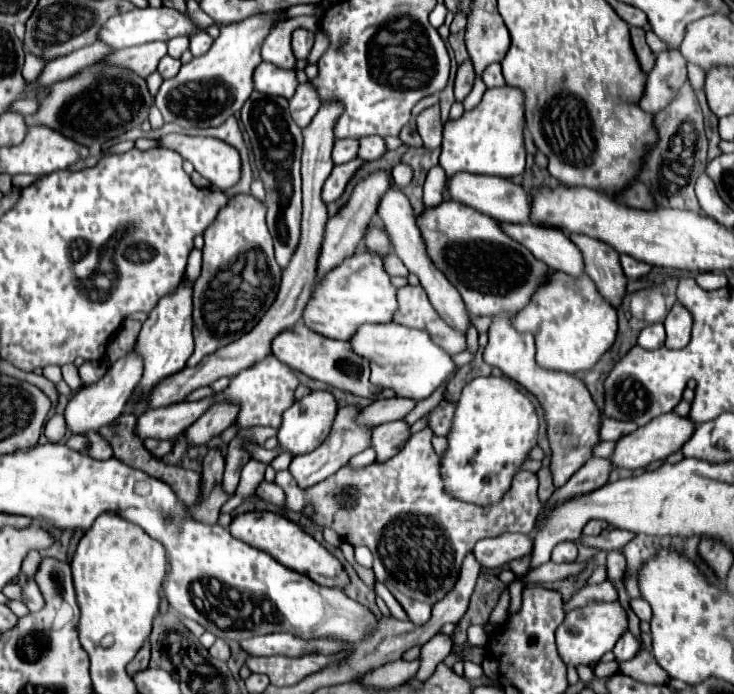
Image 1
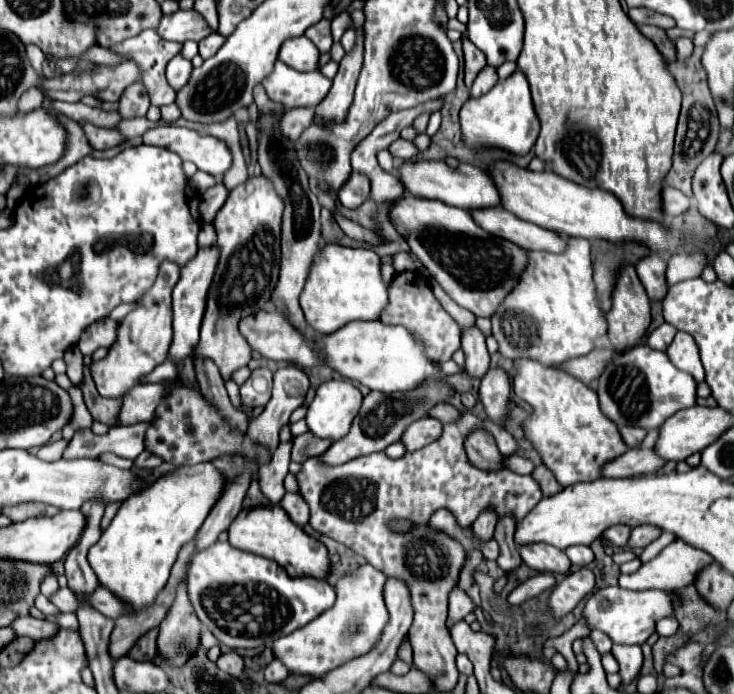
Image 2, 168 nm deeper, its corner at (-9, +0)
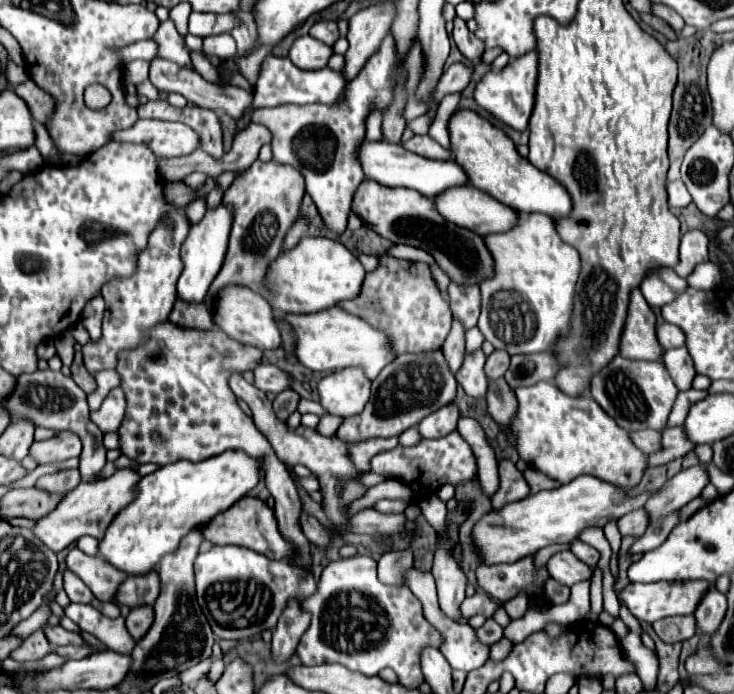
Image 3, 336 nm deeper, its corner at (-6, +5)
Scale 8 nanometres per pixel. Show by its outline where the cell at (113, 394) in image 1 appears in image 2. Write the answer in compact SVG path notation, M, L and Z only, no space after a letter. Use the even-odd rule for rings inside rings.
M163 260L155 284L137 300L137 306L119 322L117 338L109 348L109 354L91 364L91 376L97 390L105 398L121 398L129 388L137 386L137 380L151 372L157 364L167 360L167 348L171 346L171 292L181 276L179 264Z

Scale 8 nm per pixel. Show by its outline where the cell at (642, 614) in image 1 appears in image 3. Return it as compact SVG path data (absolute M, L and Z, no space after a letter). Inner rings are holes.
M694 615L666 617L656 621L652 627L664 643L676 643L676 641L686 641L696 633L696 619Z

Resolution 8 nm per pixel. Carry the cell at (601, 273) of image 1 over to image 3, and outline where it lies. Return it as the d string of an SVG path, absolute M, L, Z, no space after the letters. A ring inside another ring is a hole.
M632 289L628 303L628 317L620 337L620 355L628 359L660 359L660 351L662 347L658 347L656 343L656 317L646 299L642 297L640 289Z

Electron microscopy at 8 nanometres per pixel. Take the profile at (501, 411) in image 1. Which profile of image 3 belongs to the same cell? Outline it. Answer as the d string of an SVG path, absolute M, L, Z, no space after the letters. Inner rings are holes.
M494 351L488 359L486 359L486 377L488 379L500 379L504 377L506 369L508 369L508 363L510 363L510 357L506 351Z

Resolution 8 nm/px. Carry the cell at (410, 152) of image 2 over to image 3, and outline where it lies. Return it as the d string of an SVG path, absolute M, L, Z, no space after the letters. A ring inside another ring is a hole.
M414 135L410 141L400 143L404 149L428 157L428 159L448 159L450 153L446 149L442 149L436 141L432 141L428 135Z

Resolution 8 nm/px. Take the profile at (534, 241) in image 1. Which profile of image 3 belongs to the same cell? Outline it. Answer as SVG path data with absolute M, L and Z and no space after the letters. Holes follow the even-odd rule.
M458 187L452 191L444 191L444 195L438 195L434 199L436 207L440 207L440 213L446 215L446 219L452 219L452 223L460 223L460 227L468 227L480 235L492 235L492 233L504 233L518 225L518 213L512 211L512 207L506 207L504 203L492 199L492 195L472 187Z

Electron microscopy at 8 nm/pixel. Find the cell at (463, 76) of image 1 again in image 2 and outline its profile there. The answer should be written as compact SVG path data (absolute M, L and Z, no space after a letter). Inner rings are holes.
M463 38L463 54L465 54L465 84L467 88L471 88L475 76L487 64L487 58L475 44L469 42L469 38Z

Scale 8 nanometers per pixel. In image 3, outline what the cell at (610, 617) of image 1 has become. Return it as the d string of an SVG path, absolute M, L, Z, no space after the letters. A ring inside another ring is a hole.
M658 581L658 583L628 583L622 591L618 591L618 601L638 619L646 623L654 623L672 615L688 615L700 603L700 595L710 587L710 583L702 581Z

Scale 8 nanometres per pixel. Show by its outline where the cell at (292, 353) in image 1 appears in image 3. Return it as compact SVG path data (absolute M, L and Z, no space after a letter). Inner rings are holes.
M226 287L224 295L216 299L216 311L214 311L214 323L228 333L232 339L244 343L244 345L254 345L262 351L278 349L280 347L280 331L278 323L274 321L274 309L272 305L264 299L262 293L248 289L248 287Z

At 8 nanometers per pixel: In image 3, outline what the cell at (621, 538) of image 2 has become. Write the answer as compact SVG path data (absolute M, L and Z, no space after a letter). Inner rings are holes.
M644 509L628 513L628 515L624 515L624 517L618 519L618 529L620 529L622 535L640 537L640 535L644 535L646 527L648 527L648 517L646 517Z

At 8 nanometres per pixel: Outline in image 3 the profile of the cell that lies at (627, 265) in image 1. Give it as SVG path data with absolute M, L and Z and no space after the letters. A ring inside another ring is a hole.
M658 267L648 271L648 275L642 279L642 295L648 301L650 307L662 307L664 303L670 303L680 291L684 291L686 279L680 279L672 269Z

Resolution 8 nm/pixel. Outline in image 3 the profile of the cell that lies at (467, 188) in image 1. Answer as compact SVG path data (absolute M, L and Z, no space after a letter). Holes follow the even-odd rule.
M364 141L360 145L360 161L362 161L362 167L364 167L366 179L372 179L372 181L376 181L380 185L386 185L386 187L408 187L408 189L414 189L414 191L430 197L430 199L438 197L446 189L470 185L470 179L468 179L466 171L454 159L448 159L448 161L426 159L422 155L406 151L404 147L388 143L388 141L376 141L376 143Z

